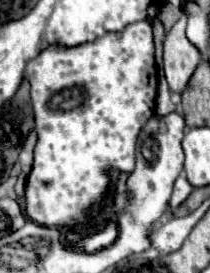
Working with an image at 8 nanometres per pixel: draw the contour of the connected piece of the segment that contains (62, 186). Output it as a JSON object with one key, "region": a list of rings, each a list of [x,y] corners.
{"region":[[[141,20],[129,24],[123,32],[109,32],[99,40],[77,44],[75,48],[51,44],[51,48],[45,48],[39,56],[27,62],[25,76],[31,82],[31,104],[37,128],[33,168],[25,182],[25,214],[39,226],[63,228],[63,240],[67,240],[71,248],[97,252],[113,244],[117,238],[113,220],[103,218],[103,206],[111,188],[109,172],[113,168],[135,168],[137,136],[155,112],[157,64],[151,24]]]}

